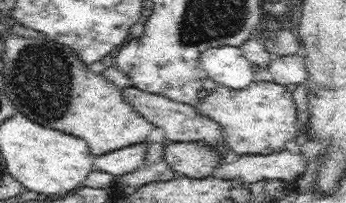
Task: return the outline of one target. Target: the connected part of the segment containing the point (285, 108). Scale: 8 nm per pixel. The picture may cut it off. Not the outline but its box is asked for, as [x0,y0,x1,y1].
[194,82,300,155]

